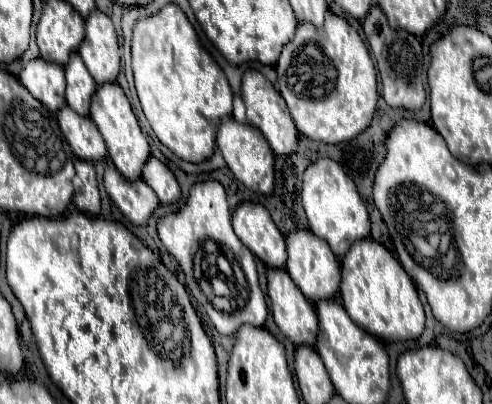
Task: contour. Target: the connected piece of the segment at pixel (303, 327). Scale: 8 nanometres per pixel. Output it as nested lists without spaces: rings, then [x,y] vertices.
[[[269,269],[269,299],[271,313],[279,327],[279,331],[295,345],[313,347],[317,341],[317,313],[315,305],[311,305],[303,293],[297,289],[293,279],[285,269]]]

